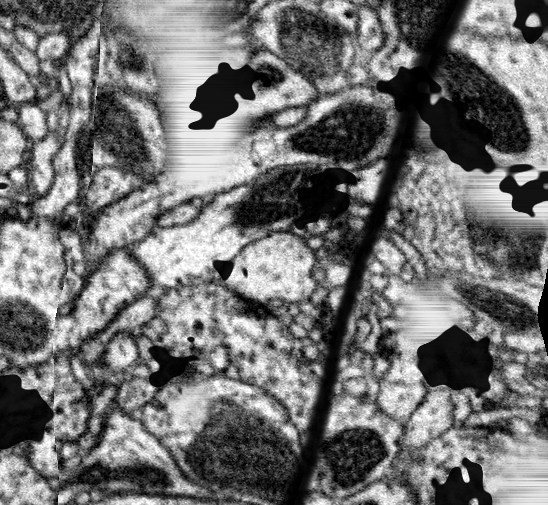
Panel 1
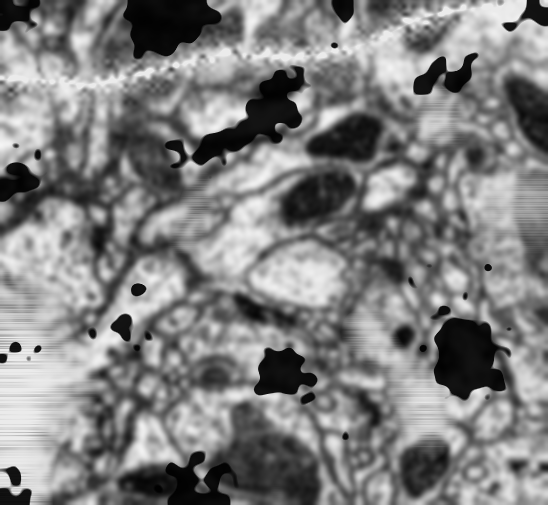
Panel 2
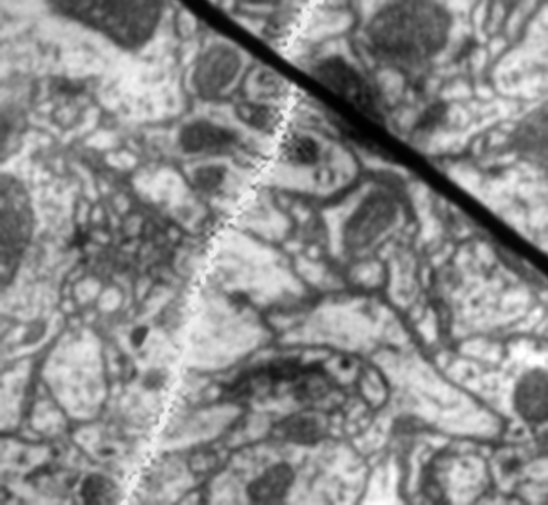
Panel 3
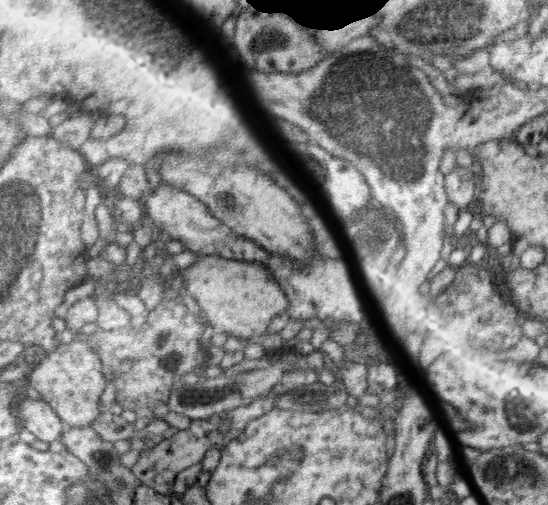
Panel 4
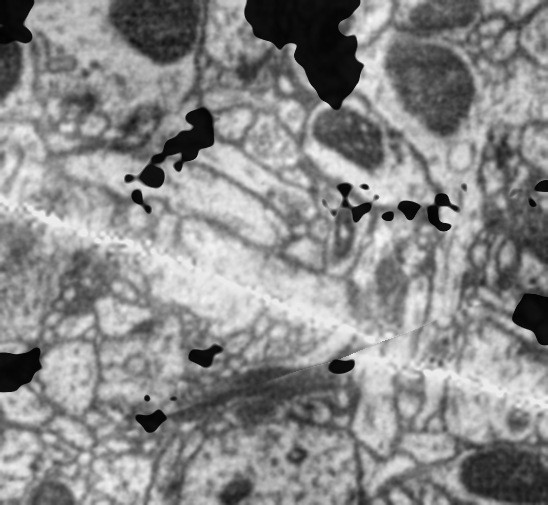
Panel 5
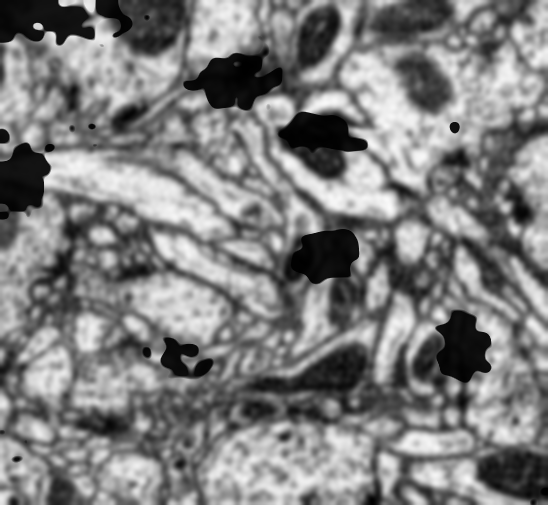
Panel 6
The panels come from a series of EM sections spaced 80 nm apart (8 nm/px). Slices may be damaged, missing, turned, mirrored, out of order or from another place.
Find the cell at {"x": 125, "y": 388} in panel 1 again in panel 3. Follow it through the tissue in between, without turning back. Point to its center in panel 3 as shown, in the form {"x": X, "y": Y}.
{"x": 353, "y": 323}

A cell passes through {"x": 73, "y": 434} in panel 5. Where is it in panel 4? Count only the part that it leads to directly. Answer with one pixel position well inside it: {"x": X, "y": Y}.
{"x": 100, "y": 458}

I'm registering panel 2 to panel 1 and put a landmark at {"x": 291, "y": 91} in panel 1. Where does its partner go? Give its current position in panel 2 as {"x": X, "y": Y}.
{"x": 305, "y": 96}

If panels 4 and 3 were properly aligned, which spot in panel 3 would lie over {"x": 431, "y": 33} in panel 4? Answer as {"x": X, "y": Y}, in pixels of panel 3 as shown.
{"x": 389, "y": 42}

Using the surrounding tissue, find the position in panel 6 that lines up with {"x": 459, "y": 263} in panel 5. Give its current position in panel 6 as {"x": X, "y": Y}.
{"x": 416, "y": 268}

